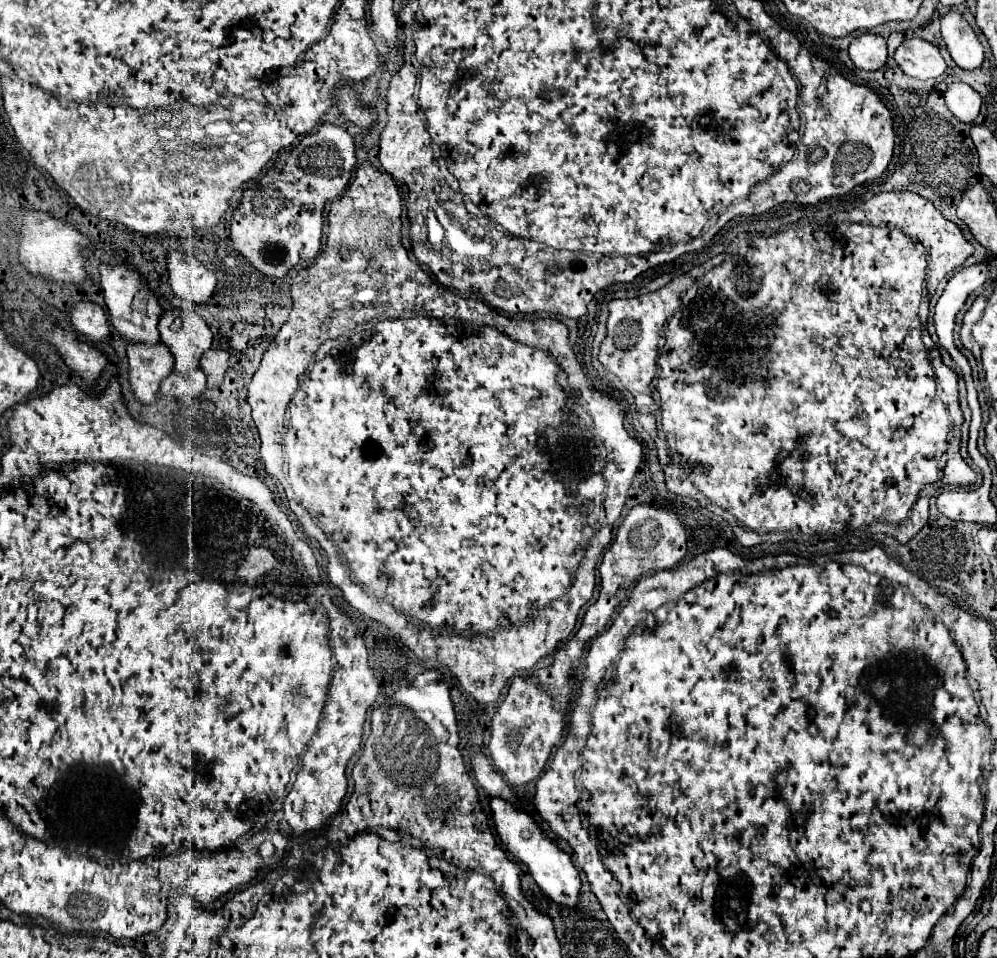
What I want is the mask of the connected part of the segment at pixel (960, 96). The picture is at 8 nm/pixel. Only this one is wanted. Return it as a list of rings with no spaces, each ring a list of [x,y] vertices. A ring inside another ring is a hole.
[[[954,82],[946,90],[946,106],[962,124],[974,124],[980,114],[980,94],[976,94],[968,84]]]

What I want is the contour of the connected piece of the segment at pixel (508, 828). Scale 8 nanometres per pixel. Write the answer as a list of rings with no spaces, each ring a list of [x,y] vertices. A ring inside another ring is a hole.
[[[490,800],[490,806],[492,806],[496,830],[500,834],[502,844],[510,852],[510,856],[514,860],[522,862],[530,870],[532,878],[536,880],[540,890],[550,900],[554,900],[560,906],[576,908],[582,884],[580,884],[580,874],[574,868],[570,856],[566,852],[562,852],[548,836],[544,836],[542,830],[538,828],[538,824],[522,808],[512,808],[512,804],[504,804],[504,800]]]

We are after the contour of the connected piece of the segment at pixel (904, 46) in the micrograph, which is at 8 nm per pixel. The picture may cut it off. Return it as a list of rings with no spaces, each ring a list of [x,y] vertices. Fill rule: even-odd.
[[[920,38],[904,40],[894,52],[894,60],[904,74],[918,80],[934,80],[946,72],[946,62],[938,48]]]

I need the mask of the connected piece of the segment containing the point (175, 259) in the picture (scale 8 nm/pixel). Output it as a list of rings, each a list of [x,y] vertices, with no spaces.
[[[182,252],[168,254],[168,276],[174,296],[186,306],[208,306],[216,286],[214,274],[196,258]]]

